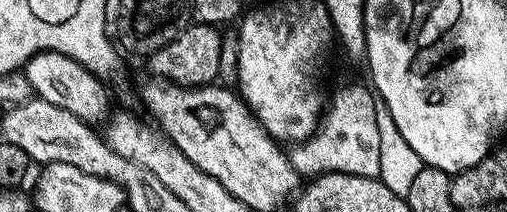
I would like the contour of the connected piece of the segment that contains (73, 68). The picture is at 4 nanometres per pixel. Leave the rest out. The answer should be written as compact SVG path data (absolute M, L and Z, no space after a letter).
M38 51L32 59L27 60L25 72L38 98L49 101L49 105L69 109L69 113L73 113L73 117L82 123L102 124L112 114L113 106L111 107L111 99L107 96L108 88L103 80L85 69L85 65L73 61L73 57L65 57L65 53Z

